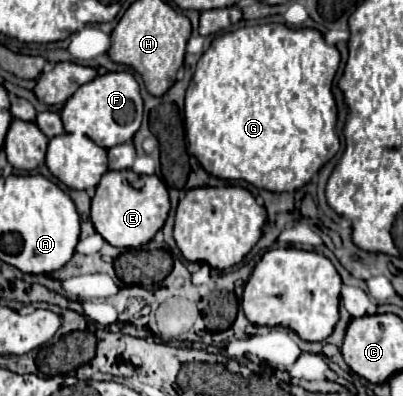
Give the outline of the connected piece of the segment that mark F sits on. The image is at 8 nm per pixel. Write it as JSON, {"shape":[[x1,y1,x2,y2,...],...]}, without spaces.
{"shape":[[107,72,93,78,89,84,77,88,77,92,65,102,61,120,65,132,83,132,101,148,113,148,115,144,131,142,141,126,143,102,139,84,129,72]]}

